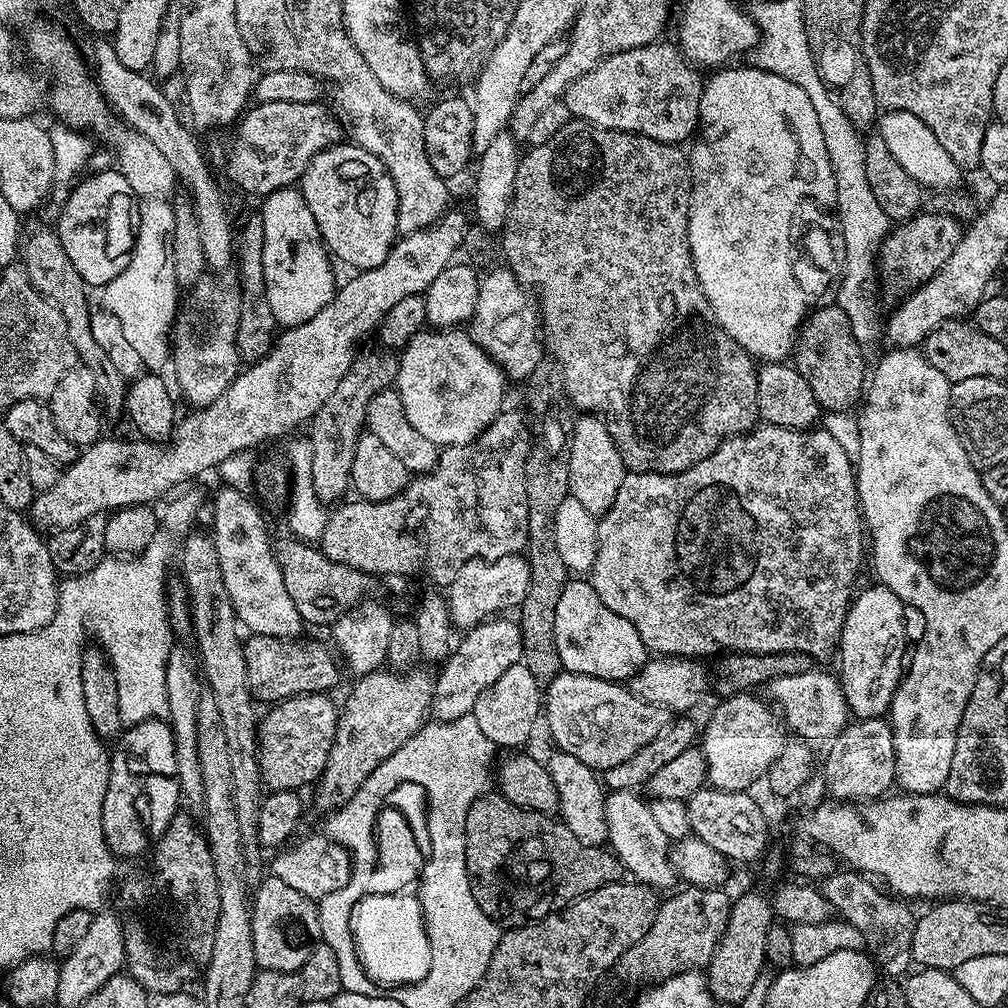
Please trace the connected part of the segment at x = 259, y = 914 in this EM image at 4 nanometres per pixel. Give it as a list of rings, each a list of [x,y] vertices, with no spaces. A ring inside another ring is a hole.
[[[268,874],[260,885],[255,885],[252,905],[252,937],[256,943],[256,963],[266,972],[299,973],[306,958],[321,943],[317,901],[306,894],[298,894],[286,886],[282,878]]]

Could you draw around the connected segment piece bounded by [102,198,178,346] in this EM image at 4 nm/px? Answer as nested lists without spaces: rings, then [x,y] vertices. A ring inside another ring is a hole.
[[[167,199],[139,201],[139,208],[148,208],[148,224],[136,225],[136,246],[128,268],[118,274],[110,283],[103,285],[102,308],[121,322],[122,331],[132,336],[130,344],[156,344],[156,336],[170,336],[170,329],[176,319],[178,285],[175,280],[174,258],[166,254],[170,272],[164,272],[164,248],[172,248],[174,230],[174,210]],[[162,248],[162,250],[156,250]],[[110,304],[116,304],[116,312],[110,310]]]

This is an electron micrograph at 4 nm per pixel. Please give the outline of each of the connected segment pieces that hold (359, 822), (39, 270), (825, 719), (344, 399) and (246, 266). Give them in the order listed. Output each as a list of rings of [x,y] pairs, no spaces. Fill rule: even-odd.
[[[394,755],[384,760],[371,772],[370,778],[363,784],[340,808],[331,811],[327,816],[325,835],[338,844],[343,845],[352,858],[352,874],[347,880],[347,888],[356,888],[367,893],[376,881],[378,866],[378,846],[376,840],[377,816],[383,811],[382,807],[388,796],[402,791],[398,798],[404,802],[401,817],[412,824],[418,834],[425,833],[429,827],[430,803],[432,802],[432,788],[424,782],[410,782],[402,780],[402,772],[394,772]]]
[[[40,228],[37,232],[26,236],[22,244],[22,263],[24,273],[28,275],[33,286],[47,300],[52,301],[62,314],[62,318],[66,322],[66,334],[70,334],[70,342],[74,346],[79,363],[96,375],[96,390],[103,411],[107,415],[108,412],[112,416],[118,415],[119,412],[121,415],[125,411],[126,379],[114,368],[110,358],[106,356],[106,352],[94,340],[91,329],[93,309],[88,308],[89,289],[78,274],[78,270],[74,270],[74,262],[70,262],[70,258],[66,258],[66,250],[62,246],[59,235],[53,229],[51,232],[48,228]]]
[[[813,670],[806,674],[790,674],[779,676],[768,681],[766,691],[769,692],[771,703],[778,709],[783,723],[797,732],[797,737],[808,742],[816,740],[831,741],[844,731],[850,720],[848,703],[844,692],[840,689],[839,679],[828,672]]]
[[[379,347],[368,348],[365,352],[357,351],[352,357],[352,365],[346,370],[342,382],[338,382],[338,387],[334,389],[334,394],[322,402],[322,406],[315,412],[310,421],[312,428],[312,440],[310,447],[312,450],[312,485],[314,494],[325,502],[331,500],[339,501],[344,491],[349,491],[352,483],[352,467],[354,466],[354,454],[358,446],[358,438],[365,431],[368,418],[368,407],[374,398],[384,388],[393,387],[396,383],[396,375],[400,369],[400,361],[391,351],[381,350]]]
[[[259,214],[239,225],[238,239],[234,244],[234,264],[240,267],[240,313],[238,314],[238,334],[236,348],[240,352],[241,361],[255,362],[261,360],[276,343],[278,325],[274,318],[274,310],[270,310],[270,302],[266,298],[266,278],[262,270],[262,246],[264,245],[264,227]]]

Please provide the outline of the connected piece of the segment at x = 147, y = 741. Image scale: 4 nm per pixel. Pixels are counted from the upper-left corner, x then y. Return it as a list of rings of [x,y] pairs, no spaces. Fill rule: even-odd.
[[[157,718],[131,725],[115,744],[116,749],[113,747],[110,752],[108,789],[102,802],[104,841],[113,857],[140,856],[172,825],[177,815],[176,803],[182,800],[176,779],[174,738],[171,727]]]

